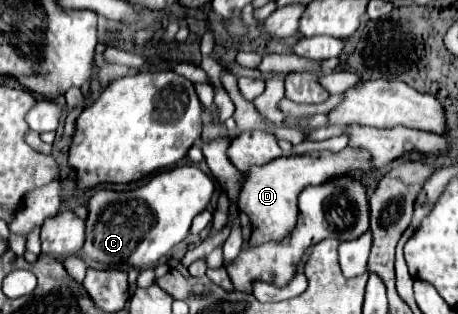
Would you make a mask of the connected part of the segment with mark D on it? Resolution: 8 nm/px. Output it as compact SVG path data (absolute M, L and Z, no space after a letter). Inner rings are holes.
M345 148L339 154L311 152L303 156L279 156L265 166L253 166L239 192L239 222L243 234L243 250L255 248L267 242L283 242L297 220L297 196L309 184L321 184L339 174L351 174L353 170L371 170L367 152Z

